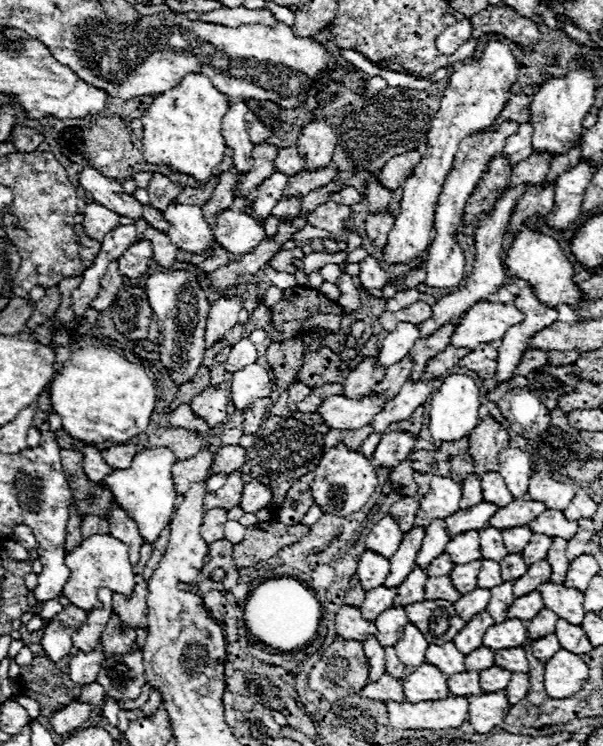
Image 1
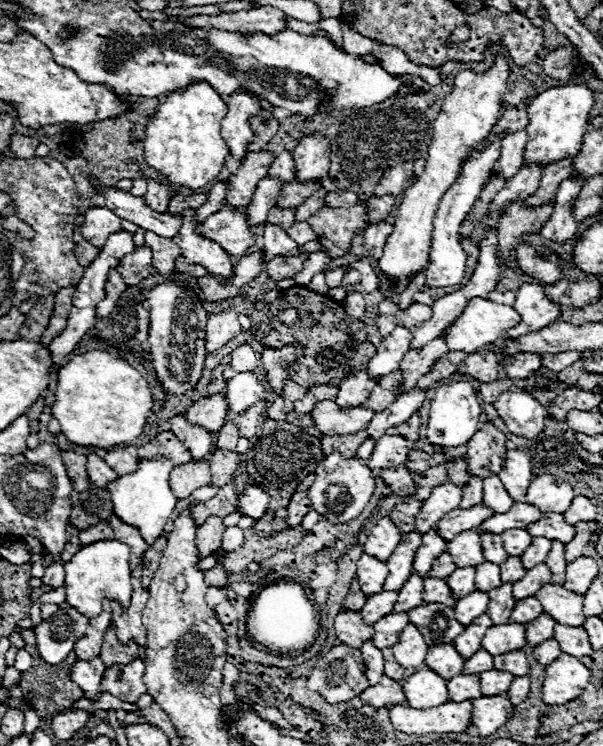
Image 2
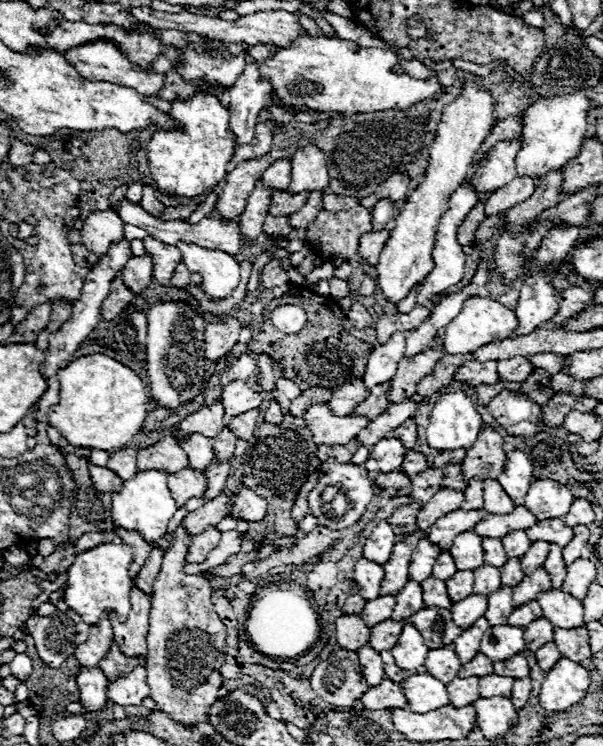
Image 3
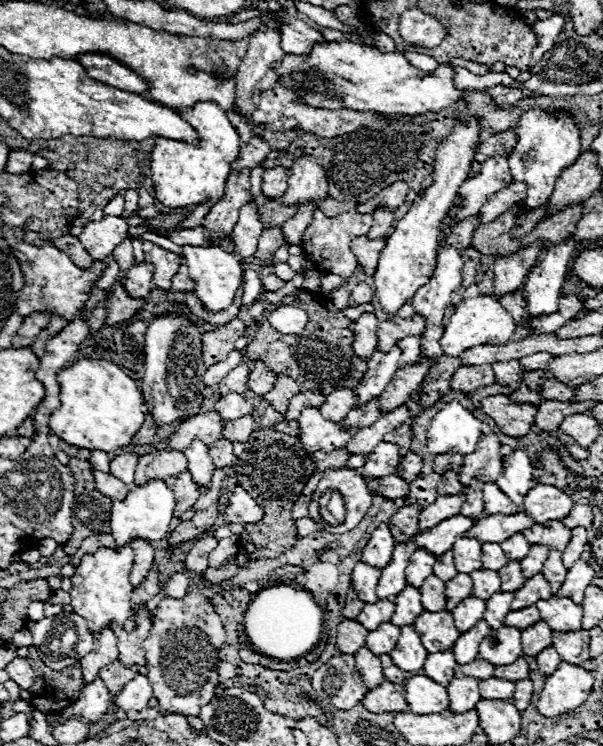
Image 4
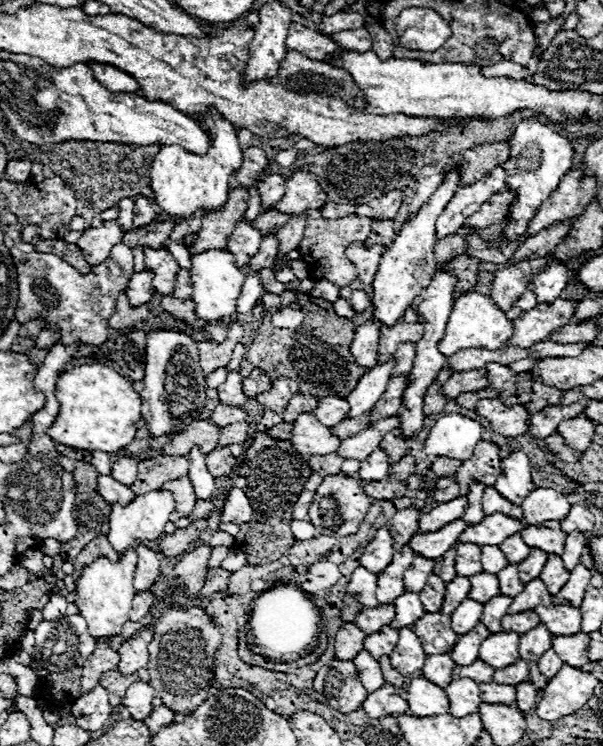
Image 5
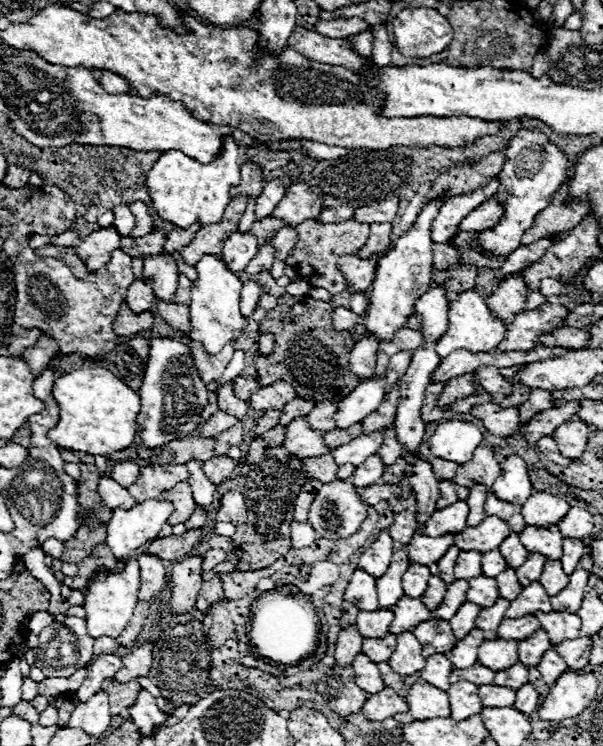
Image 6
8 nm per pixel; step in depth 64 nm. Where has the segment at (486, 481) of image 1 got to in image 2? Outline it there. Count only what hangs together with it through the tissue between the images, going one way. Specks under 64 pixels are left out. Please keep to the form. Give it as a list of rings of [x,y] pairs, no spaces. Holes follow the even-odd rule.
[[[496,474],[484,478],[484,506],[492,508],[494,512],[508,512],[512,504],[512,496],[506,492],[504,484]]]

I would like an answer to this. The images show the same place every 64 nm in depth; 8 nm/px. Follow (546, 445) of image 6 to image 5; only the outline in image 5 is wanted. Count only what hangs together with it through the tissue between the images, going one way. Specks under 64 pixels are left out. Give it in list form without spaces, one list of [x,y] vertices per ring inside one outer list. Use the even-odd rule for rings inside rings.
[[[552,434],[550,438],[546,438],[546,442],[548,442],[548,450],[554,452],[554,454],[558,454],[564,462],[580,460],[580,458],[584,456],[584,452],[574,452],[574,450],[566,444],[566,440],[564,440],[560,434]]]

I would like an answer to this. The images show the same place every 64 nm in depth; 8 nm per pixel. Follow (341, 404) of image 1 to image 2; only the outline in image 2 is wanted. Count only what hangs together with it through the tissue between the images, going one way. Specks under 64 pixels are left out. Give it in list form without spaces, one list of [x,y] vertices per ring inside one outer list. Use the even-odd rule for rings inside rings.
[[[322,400],[314,406],[310,412],[314,424],[318,430],[328,436],[328,434],[348,434],[348,432],[358,432],[368,426],[376,412],[364,406],[354,406],[354,408],[340,408],[334,400]]]

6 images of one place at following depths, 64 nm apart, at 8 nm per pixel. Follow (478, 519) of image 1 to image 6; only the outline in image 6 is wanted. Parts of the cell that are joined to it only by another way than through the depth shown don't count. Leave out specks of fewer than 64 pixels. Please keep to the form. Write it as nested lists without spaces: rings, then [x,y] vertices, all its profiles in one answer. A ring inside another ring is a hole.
[[[414,534],[404,550],[408,552],[408,556],[412,556],[412,562],[420,560],[420,564],[434,564],[436,560],[440,560],[440,556],[444,556],[444,552],[448,552],[450,546],[454,546],[454,538],[456,534],[444,534],[438,538]]]

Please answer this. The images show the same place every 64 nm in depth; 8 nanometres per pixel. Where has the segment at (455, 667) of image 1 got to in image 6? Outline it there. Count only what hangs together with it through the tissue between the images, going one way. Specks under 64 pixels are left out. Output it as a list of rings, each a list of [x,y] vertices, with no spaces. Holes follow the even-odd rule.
[[[436,654],[426,658],[426,666],[420,670],[420,678],[426,680],[428,684],[434,684],[440,690],[448,690],[450,688],[450,672],[452,672],[452,662],[448,660],[446,654]]]

